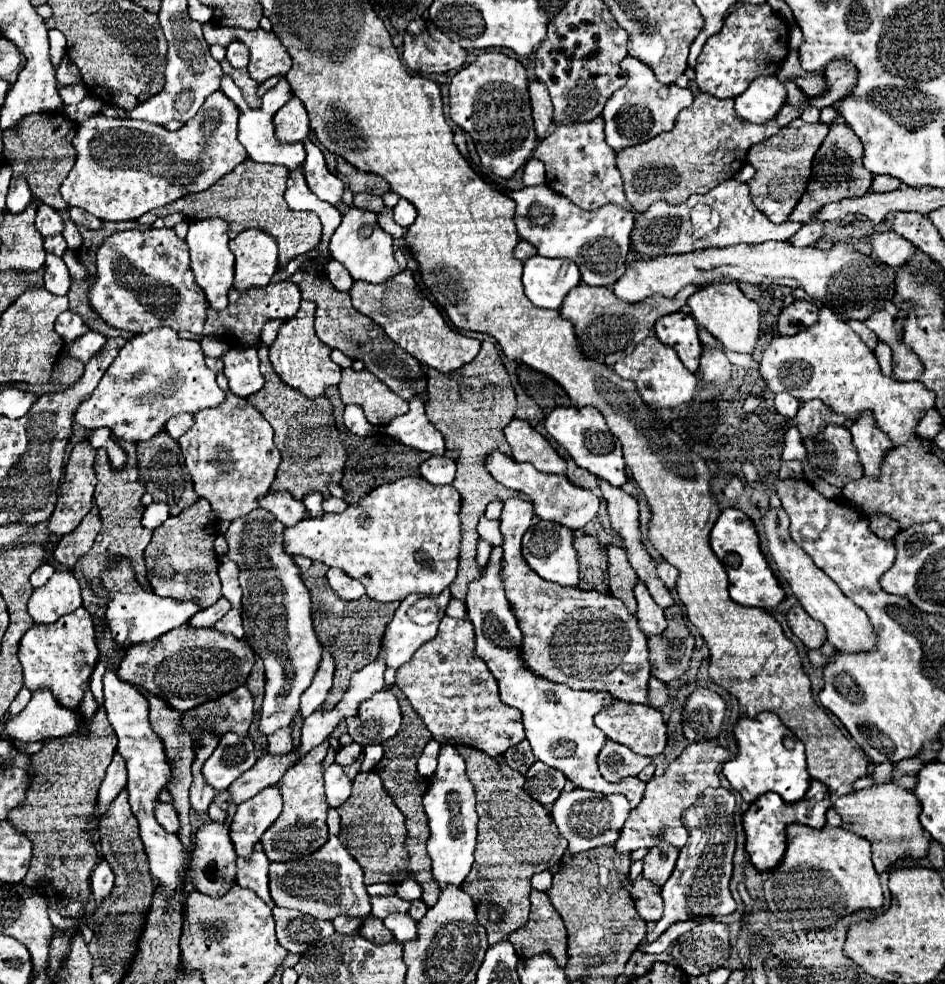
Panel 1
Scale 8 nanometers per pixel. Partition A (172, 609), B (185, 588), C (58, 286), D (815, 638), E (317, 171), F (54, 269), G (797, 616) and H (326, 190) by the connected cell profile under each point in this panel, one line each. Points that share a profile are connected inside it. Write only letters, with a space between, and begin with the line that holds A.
A
B
C F
D G
E H

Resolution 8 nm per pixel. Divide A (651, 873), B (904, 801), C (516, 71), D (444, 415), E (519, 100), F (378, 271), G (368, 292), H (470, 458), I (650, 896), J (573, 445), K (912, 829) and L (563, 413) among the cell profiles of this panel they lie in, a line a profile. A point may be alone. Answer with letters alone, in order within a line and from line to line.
A
B K
C E
D H
F
G
I
J L

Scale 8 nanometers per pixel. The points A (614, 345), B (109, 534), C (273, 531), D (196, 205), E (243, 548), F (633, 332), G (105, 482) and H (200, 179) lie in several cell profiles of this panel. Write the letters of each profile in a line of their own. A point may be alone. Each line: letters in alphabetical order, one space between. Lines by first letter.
A F
B G
C E
D
H

